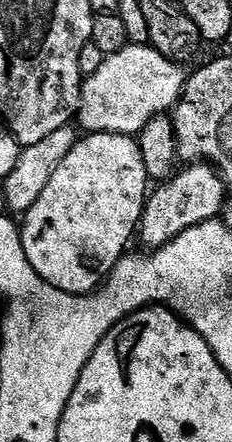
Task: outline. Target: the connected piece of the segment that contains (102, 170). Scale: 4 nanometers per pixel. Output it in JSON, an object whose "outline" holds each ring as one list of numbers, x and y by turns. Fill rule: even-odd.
{"outline":[[92,132,83,135,74,143,72,150,68,150,68,158,64,158,64,162,60,162,60,166,56,166,48,186,44,186,40,198,36,198,36,206,32,206,32,210,25,212,23,220,26,221,21,221,20,231,24,254,28,254,28,262,32,262,32,270,36,270,36,274,40,274,40,278,44,278,44,282,48,282,73,296,85,296,98,291,99,288,103,287,106,277,114,269,116,262,120,262,120,258,127,255,129,248,126,247,129,246,130,239,132,241,135,239,138,225,142,223,142,210,146,206,148,195,146,184,148,185,148,177,144,170,144,158,140,154,140,146,135,137,108,134,107,132]]}

